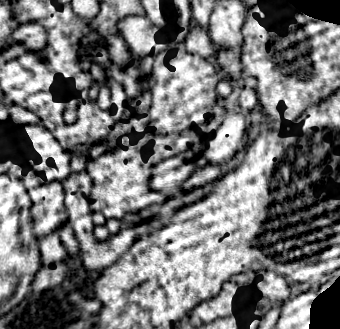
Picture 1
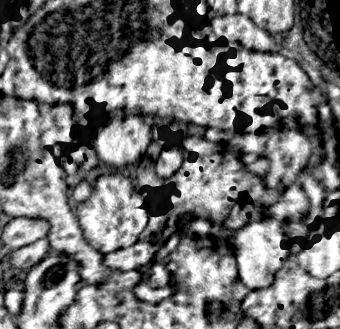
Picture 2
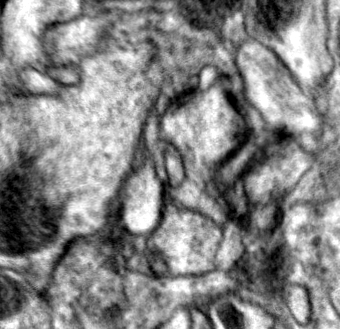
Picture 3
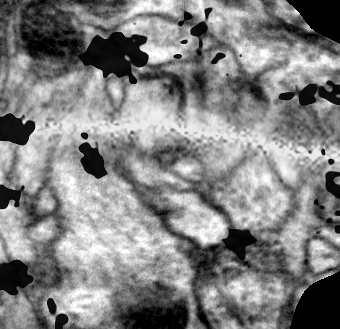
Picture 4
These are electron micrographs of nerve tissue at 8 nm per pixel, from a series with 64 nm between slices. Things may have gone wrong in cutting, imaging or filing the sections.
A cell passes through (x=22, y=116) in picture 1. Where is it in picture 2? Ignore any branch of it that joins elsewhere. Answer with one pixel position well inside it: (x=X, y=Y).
(x=239, y=292)

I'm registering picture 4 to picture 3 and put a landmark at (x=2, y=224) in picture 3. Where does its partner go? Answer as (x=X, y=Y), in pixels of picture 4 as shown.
(x=148, y=328)

